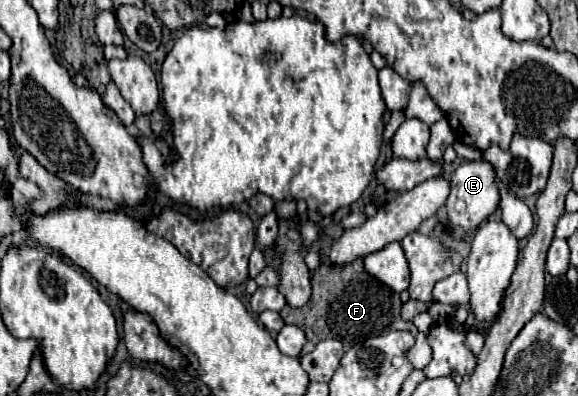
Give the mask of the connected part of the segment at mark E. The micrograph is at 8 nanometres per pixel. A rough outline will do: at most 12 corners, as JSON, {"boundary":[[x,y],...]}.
{"boundary":[[464,161],[446,201],[454,227],[474,231],[498,209],[494,169]]}

